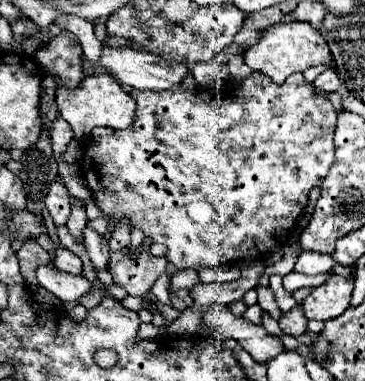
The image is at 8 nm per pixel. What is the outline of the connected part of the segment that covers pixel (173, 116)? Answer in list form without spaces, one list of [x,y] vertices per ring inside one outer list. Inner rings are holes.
[[[251,72],[243,82],[231,84],[229,92],[225,92],[223,98],[220,98],[215,89],[195,86],[195,88],[187,90],[181,84],[175,84],[173,88],[169,88],[165,92],[131,90],[131,96],[137,102],[135,122],[129,128],[115,130],[109,136],[91,138],[85,146],[85,154],[83,154],[83,162],[81,162],[81,174],[85,178],[89,192],[91,192],[91,198],[95,202],[95,206],[103,212],[103,218],[109,224],[113,222],[113,226],[119,226],[121,220],[127,220],[129,228],[139,228],[145,234],[145,238],[149,238],[151,242],[159,242],[159,244],[167,246],[165,258],[177,270],[187,270],[187,268],[203,270],[209,266],[223,268],[223,266],[227,266],[231,262],[239,262],[239,260],[265,260],[267,258],[265,254],[269,254],[273,248],[279,248],[287,242],[297,218],[301,216],[301,212],[307,206],[309,190],[323,182],[323,178],[329,174],[329,168],[333,164],[333,154],[335,154],[333,134],[335,134],[335,124],[337,124],[337,112],[333,110],[327,96],[321,96],[313,84],[305,82],[301,72],[295,72],[293,76],[289,76],[289,80],[285,80],[283,84],[275,84],[263,72]]]

